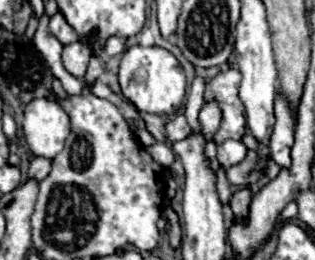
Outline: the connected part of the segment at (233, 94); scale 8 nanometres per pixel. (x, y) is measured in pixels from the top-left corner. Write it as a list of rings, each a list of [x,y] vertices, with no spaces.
[[[228,69],[220,75],[216,75],[204,91],[204,101],[216,101],[222,111],[220,129],[214,133],[214,143],[222,145],[228,139],[240,141],[246,133],[246,117],[244,117],[244,105],[238,97],[242,75],[236,69]]]

